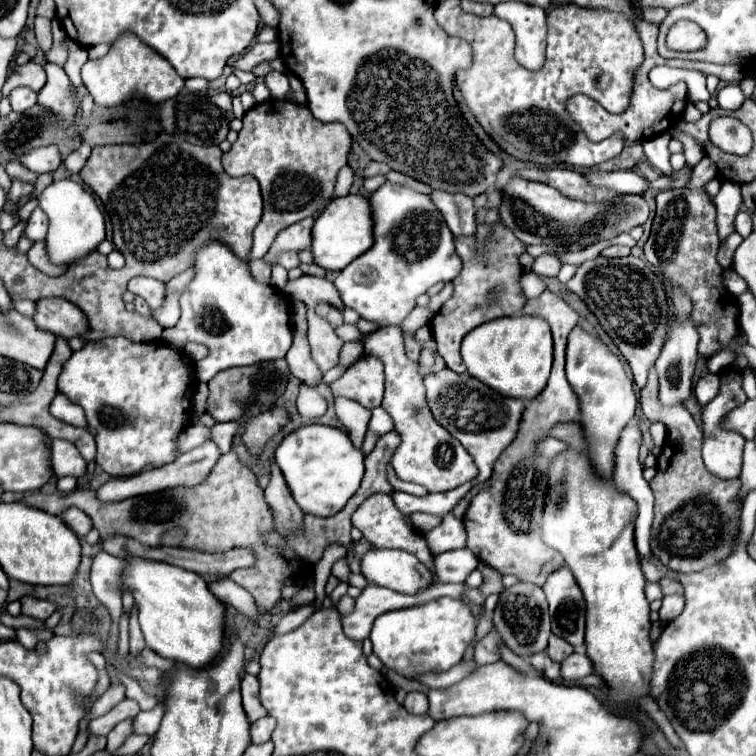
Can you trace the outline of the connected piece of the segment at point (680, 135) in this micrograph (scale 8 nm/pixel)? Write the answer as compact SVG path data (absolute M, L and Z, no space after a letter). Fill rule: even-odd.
M672 128L670 134L672 134L672 138L682 142L686 165L693 168L704 157L704 148L700 148L700 144L696 144L696 140L692 140L692 136L684 136L684 132L678 132L676 128Z

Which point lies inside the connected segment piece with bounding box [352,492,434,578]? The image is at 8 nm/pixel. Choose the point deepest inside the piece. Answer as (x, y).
(383, 525)

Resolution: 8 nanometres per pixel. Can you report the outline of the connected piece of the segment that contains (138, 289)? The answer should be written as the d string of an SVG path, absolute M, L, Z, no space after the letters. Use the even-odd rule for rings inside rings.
M132 278L128 282L128 290L142 296L148 302L150 310L158 308L164 300L164 282L156 278Z

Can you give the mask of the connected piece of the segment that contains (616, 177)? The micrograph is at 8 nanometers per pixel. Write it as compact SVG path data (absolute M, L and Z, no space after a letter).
M582 170L584 176L588 176L590 184L614 188L620 194L638 194L642 196L648 190L648 180L638 176L632 170L626 172L602 172L602 170Z

